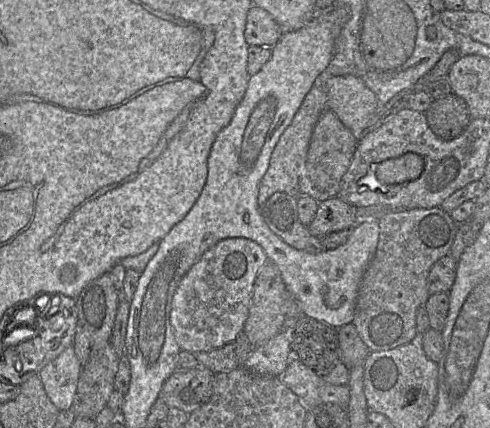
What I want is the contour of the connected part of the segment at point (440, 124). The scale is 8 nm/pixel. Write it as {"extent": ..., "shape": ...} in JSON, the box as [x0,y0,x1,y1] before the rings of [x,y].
{"extent":[425,93,472,140],"shape":[[[453,93],[434,99],[425,116],[431,131],[442,140],[458,137],[472,119],[465,101]]]}

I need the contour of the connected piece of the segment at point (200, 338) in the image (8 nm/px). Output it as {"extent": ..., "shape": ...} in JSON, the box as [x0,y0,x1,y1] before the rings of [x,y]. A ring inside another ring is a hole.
{"extent":[171,238,268,352],"shape":[[[228,238],[207,250],[183,277],[172,302],[171,323],[181,350],[209,352],[234,343],[249,314],[254,282],[268,261],[263,249],[246,238]]]}

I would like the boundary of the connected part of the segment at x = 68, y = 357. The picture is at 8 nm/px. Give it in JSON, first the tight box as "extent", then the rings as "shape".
{"extent":[39,346,82,411],"shape":[[[70,346],[39,372],[49,399],[59,411],[72,408],[82,368],[74,347]]]}

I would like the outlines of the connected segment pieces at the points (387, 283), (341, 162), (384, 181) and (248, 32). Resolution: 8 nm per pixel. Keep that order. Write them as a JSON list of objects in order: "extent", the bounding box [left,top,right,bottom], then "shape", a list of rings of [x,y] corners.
[{"extent":[351,207,459,352],"shape":[[[440,207],[386,212],[377,221],[377,248],[360,282],[351,323],[370,352],[391,350],[418,337],[416,314],[430,296],[427,283],[429,271],[435,262],[450,254],[459,225]]]},{"extent":[299,109,358,202],"shape":[[[326,109],[313,129],[304,172],[299,180],[299,194],[308,195],[317,202],[337,197],[341,180],[350,166],[358,141],[350,129],[330,109]]]},{"extent":[376,153,424,186],"shape":[[[406,153],[376,166],[376,177],[382,185],[394,186],[417,179],[424,168],[423,158],[415,153]]]},{"extent":[244,5,282,48],"shape":[[[255,5],[251,6],[244,31],[248,46],[272,48],[282,35],[280,26],[266,10]]]}]

